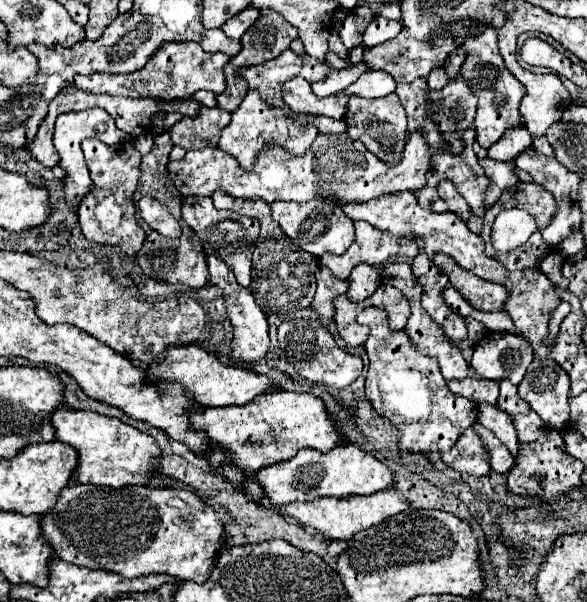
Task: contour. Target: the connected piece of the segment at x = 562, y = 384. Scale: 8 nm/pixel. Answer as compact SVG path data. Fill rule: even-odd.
M552 357L534 359L518 385L518 395L554 429L566 427L570 415L568 391L568 373Z

